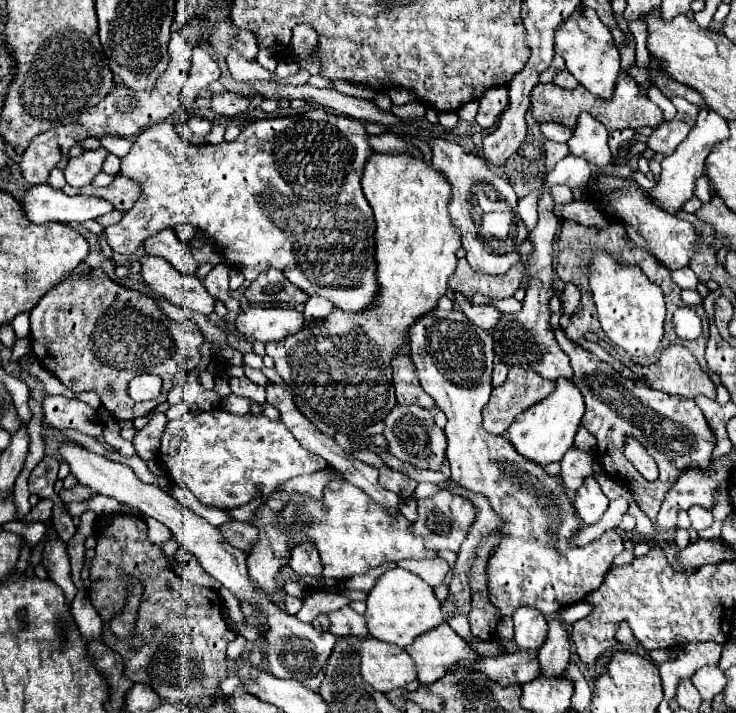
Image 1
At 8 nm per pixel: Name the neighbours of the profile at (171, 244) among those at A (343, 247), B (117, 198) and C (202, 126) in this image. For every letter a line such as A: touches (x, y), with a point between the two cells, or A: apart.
A: touches (155, 233)
B: apart
C: apart

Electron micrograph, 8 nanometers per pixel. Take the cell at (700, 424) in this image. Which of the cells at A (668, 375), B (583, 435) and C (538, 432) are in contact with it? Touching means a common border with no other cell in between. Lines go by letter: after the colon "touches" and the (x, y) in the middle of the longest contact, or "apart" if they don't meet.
A: touches (671, 394)
B: touches (592, 435)
C: touches (583, 400)

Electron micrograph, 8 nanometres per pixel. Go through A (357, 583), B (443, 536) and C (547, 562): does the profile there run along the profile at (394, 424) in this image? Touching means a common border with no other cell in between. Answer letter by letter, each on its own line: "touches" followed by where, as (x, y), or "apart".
A: apart
B: apart
C: touches (446, 441)

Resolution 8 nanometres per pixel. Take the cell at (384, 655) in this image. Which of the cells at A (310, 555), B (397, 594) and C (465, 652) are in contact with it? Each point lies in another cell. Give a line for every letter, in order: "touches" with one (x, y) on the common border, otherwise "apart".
A: apart
B: touches (387, 641)
C: touches (412, 661)

